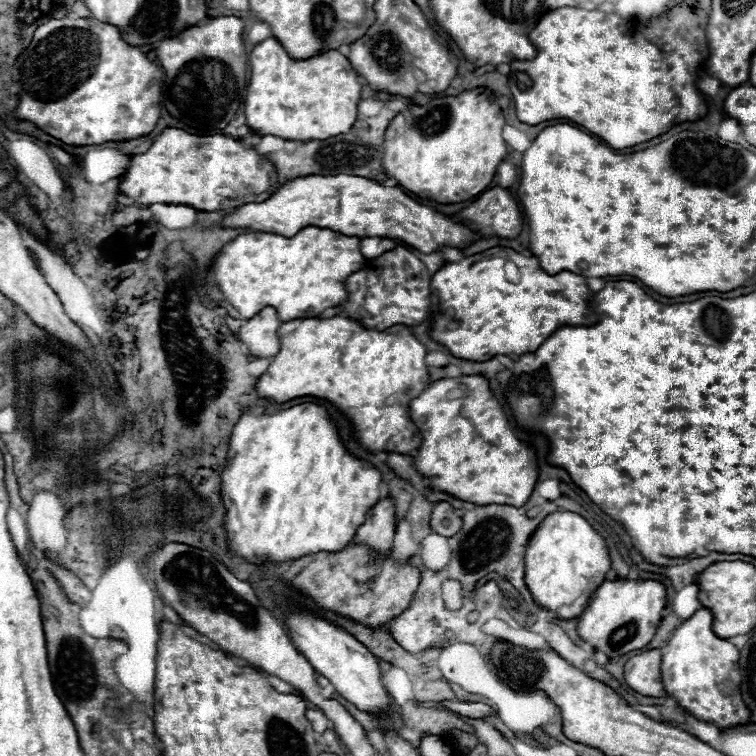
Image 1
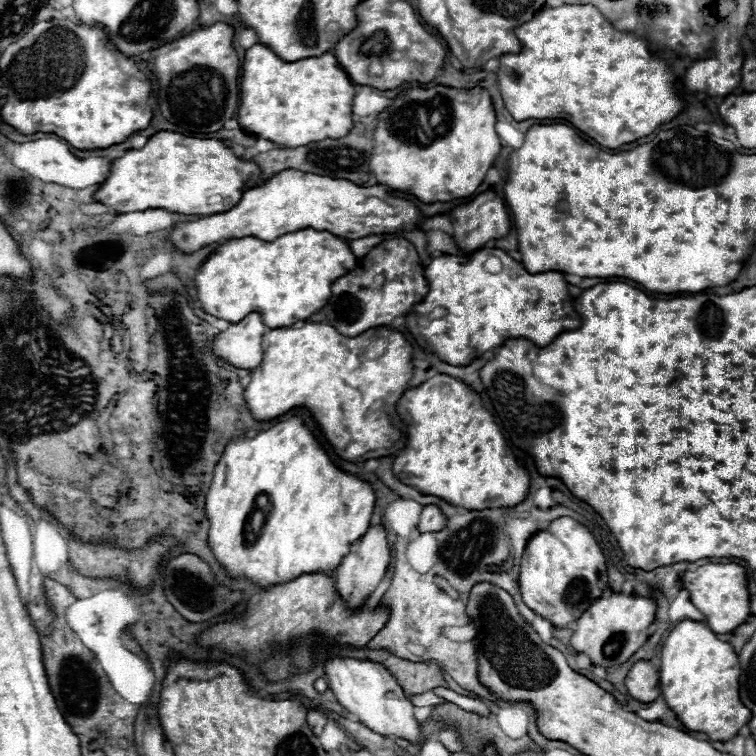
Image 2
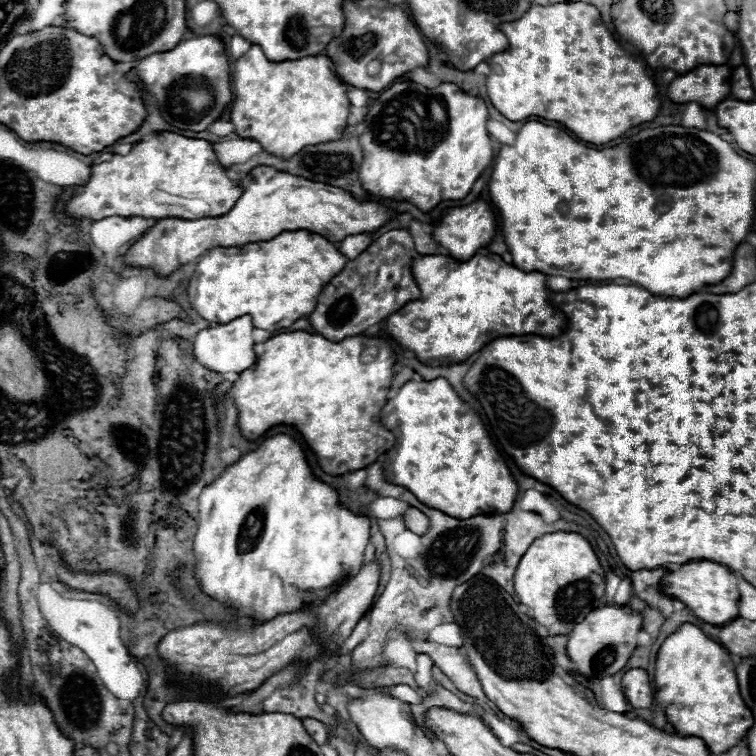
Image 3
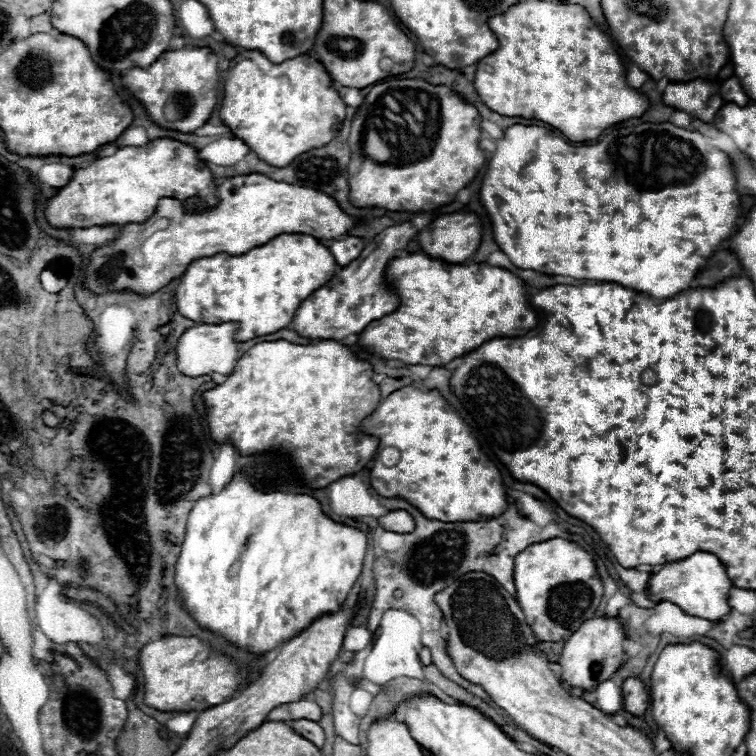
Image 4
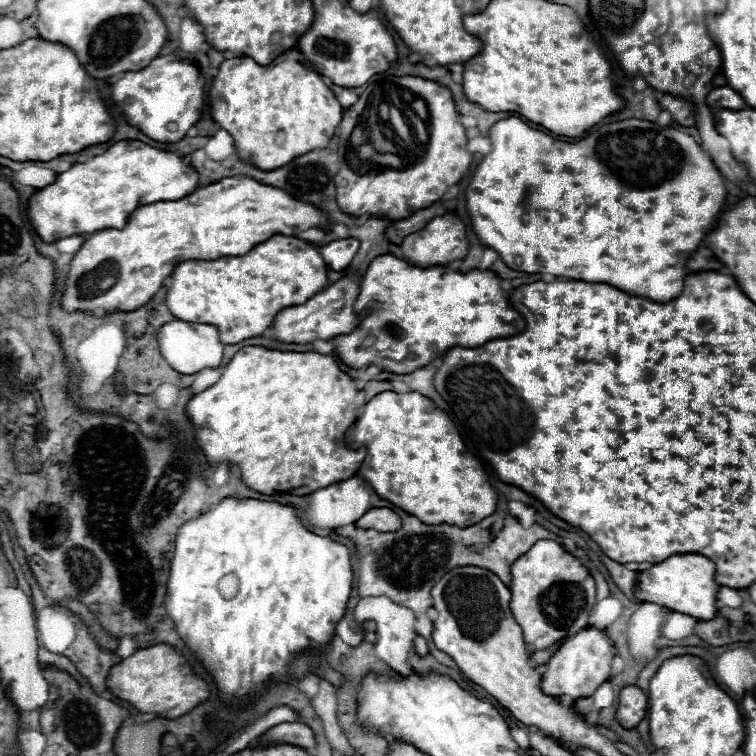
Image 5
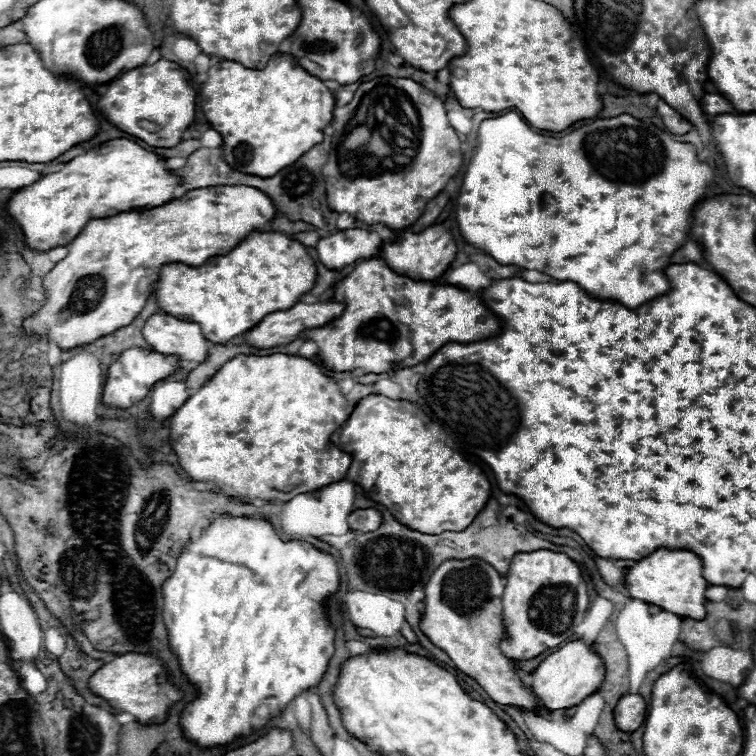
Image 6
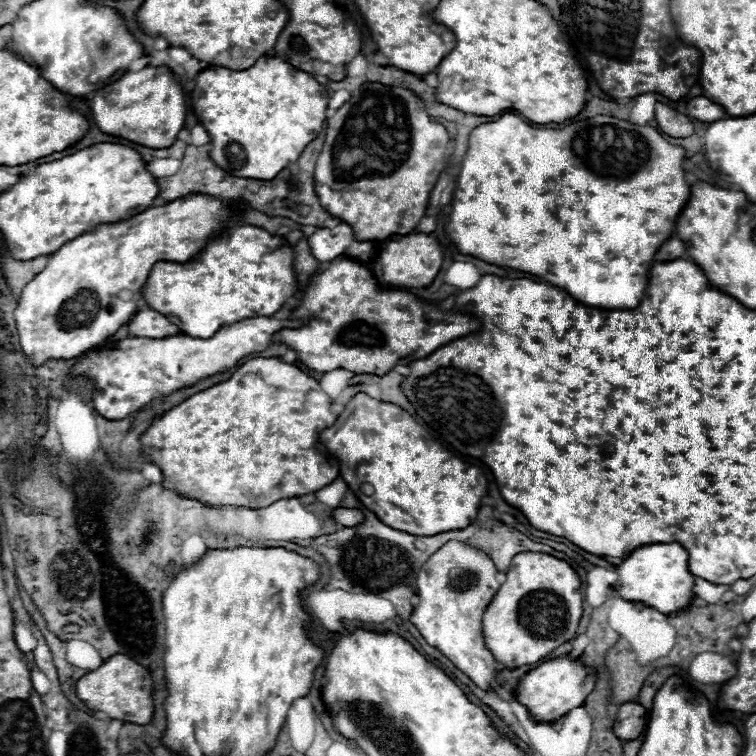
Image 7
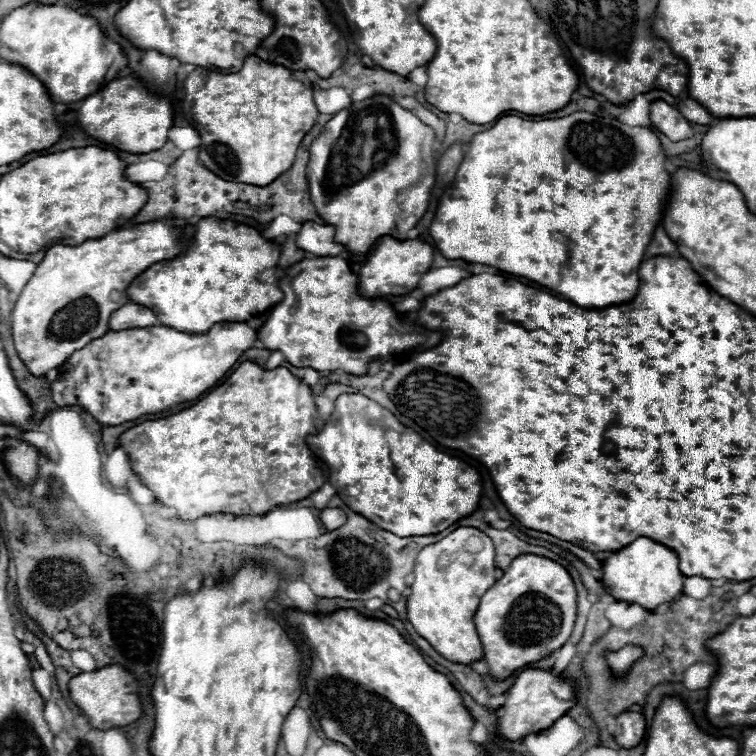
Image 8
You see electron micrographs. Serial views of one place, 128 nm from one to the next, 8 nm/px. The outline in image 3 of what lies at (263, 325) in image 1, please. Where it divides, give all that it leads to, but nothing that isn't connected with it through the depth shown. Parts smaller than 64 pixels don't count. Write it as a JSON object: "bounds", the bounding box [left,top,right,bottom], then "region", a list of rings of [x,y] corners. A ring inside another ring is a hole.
{"bounds":[192,316,256,374],"region":[[[240,316],[228,324],[220,324],[216,328],[204,328],[196,334],[192,342],[192,354],[198,364],[204,368],[218,372],[218,374],[240,374],[246,368],[250,368],[256,360],[254,356],[254,340],[252,340],[252,318],[250,316]]]}

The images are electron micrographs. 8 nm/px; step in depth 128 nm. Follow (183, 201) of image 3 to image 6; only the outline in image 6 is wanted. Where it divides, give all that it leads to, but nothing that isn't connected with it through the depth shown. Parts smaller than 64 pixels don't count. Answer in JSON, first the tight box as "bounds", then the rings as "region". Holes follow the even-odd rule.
{"bounds":[6,138,178,252],"region":[[[116,138],[72,158],[62,170],[42,174],[34,184],[16,190],[6,202],[6,212],[20,226],[26,248],[46,252],[70,244],[90,220],[170,202],[176,186],[178,178],[164,168],[160,156],[146,152],[136,142]]]}

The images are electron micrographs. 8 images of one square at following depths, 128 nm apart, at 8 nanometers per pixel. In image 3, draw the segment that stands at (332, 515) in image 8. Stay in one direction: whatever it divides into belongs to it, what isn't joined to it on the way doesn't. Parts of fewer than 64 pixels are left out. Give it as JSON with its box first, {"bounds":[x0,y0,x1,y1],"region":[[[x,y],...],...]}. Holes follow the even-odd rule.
{"bounds":[404,508,428,534],"region":[[[408,508],[408,512],[404,512],[404,524],[414,534],[424,534],[428,530],[428,518],[416,508]]]}

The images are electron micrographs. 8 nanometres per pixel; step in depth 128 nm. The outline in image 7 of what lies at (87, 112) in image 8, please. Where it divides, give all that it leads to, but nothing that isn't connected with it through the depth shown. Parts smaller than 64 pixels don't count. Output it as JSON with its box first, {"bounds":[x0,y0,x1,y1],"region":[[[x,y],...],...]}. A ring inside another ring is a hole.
{"bounds":[90,66,186,150],"region":[[[146,66],[138,72],[124,72],[120,80],[98,90],[90,102],[90,114],[104,134],[160,150],[172,146],[176,134],[182,130],[186,118],[186,102],[180,84],[174,80],[174,74],[166,66]]]}

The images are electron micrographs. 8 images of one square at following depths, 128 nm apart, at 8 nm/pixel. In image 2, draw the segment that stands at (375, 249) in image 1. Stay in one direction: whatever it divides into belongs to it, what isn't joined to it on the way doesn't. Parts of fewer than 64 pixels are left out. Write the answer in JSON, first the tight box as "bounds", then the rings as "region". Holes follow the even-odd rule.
{"bounds":[348,234,384,258],"region":[[[372,234],[372,236],[364,236],[364,238],[358,238],[358,240],[348,240],[348,246],[352,250],[352,254],[356,258],[362,258],[366,256],[376,244],[380,244],[384,238],[378,236],[378,234]]]}

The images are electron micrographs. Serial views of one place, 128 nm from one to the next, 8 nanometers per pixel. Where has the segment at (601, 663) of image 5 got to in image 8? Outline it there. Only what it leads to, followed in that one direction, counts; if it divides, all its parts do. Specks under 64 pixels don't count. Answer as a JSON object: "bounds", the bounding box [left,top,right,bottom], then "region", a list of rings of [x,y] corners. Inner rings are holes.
{"bounds":[498,670,576,742],"region":[[[524,670],[506,692],[502,716],[498,718],[498,734],[506,742],[522,740],[524,736],[528,736],[528,732],[540,732],[540,728],[548,728],[548,724],[554,724],[574,704],[576,698],[572,682],[548,670]]]}

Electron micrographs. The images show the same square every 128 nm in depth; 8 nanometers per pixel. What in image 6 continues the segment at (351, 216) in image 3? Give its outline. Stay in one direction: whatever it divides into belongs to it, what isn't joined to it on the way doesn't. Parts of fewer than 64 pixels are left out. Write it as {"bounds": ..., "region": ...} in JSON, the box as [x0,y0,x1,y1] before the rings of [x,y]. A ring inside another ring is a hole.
{"bounds":[22,186,276,350],"region":[[[212,186],[190,190],[178,200],[170,200],[144,212],[122,212],[112,218],[90,220],[86,228],[68,244],[68,254],[42,278],[46,302],[36,314],[22,322],[24,332],[38,338],[48,336],[62,350],[88,346],[98,338],[128,326],[138,316],[144,302],[154,292],[164,264],[184,262],[188,266],[200,266],[212,256],[230,252],[250,232],[266,226],[274,214],[276,208],[272,206],[272,200],[252,186]],[[96,276],[102,284],[92,282]]]}

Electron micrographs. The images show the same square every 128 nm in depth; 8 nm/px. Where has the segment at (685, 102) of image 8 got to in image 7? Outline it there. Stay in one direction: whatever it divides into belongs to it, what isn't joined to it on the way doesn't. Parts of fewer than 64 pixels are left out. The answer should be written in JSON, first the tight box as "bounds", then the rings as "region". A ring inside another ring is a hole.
{"bounds":[684,96,726,122],"region":[[[698,96],[698,98],[692,98],[686,106],[684,106],[684,114],[690,116],[690,118],[696,118],[700,122],[716,122],[716,120],[722,120],[726,116],[726,112],[722,110],[722,106],[710,102],[708,98],[704,96]]]}

